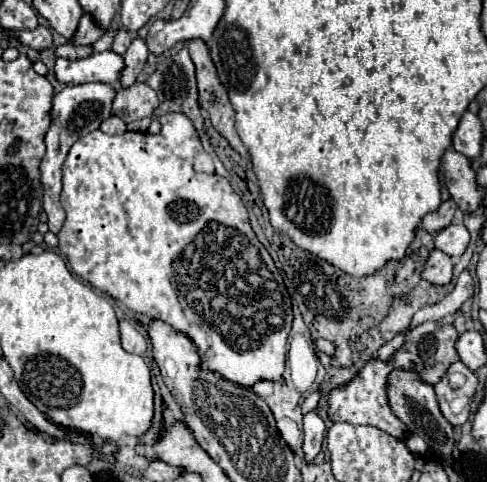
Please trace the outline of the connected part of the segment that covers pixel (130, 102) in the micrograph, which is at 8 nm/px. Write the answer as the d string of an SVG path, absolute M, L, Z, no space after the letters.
M134 82L130 88L120 88L120 86L116 88L112 114L128 124L152 116L156 106L158 106L156 92L144 82Z

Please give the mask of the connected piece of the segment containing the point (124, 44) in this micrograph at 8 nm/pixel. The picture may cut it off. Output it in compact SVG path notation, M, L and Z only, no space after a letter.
M118 28L118 32L116 32L116 38L114 38L114 44L112 44L112 50L114 50L116 54L124 54L124 52L126 52L126 48L130 46L130 42L132 42L132 38L130 38L128 30L124 30L124 28Z

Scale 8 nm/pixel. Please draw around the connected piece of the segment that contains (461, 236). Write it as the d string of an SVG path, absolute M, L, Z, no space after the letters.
M450 224L448 228L440 230L434 238L434 244L438 250L446 252L452 258L458 258L464 254L466 246L470 242L470 232L464 224Z

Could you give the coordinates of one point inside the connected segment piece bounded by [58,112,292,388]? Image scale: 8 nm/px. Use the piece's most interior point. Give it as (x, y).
(141, 225)

